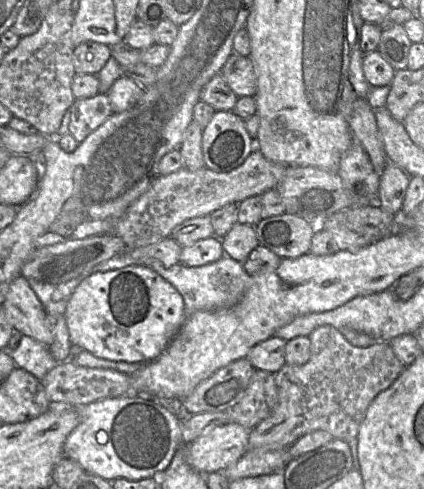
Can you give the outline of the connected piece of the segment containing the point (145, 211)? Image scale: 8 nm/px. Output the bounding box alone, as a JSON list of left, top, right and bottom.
[100,148,289,250]

